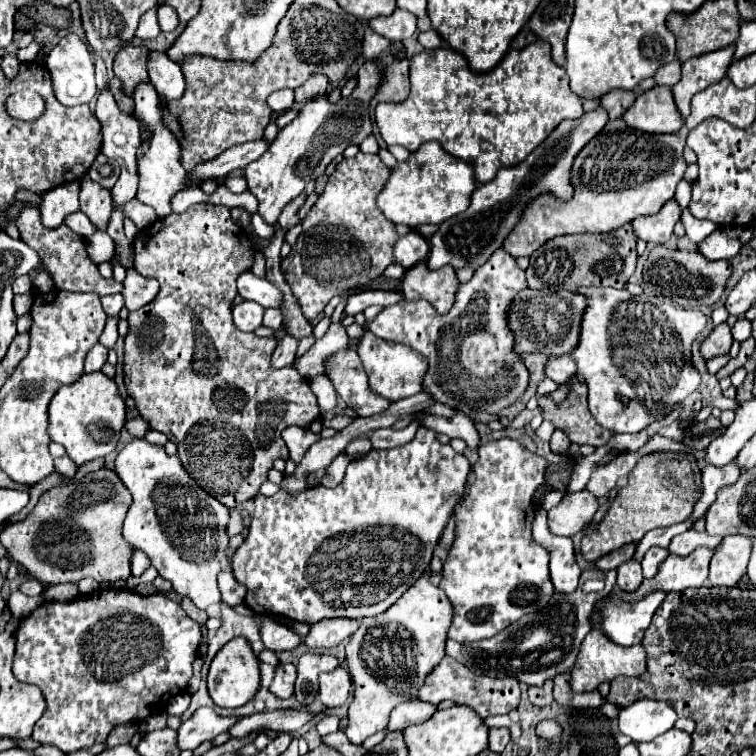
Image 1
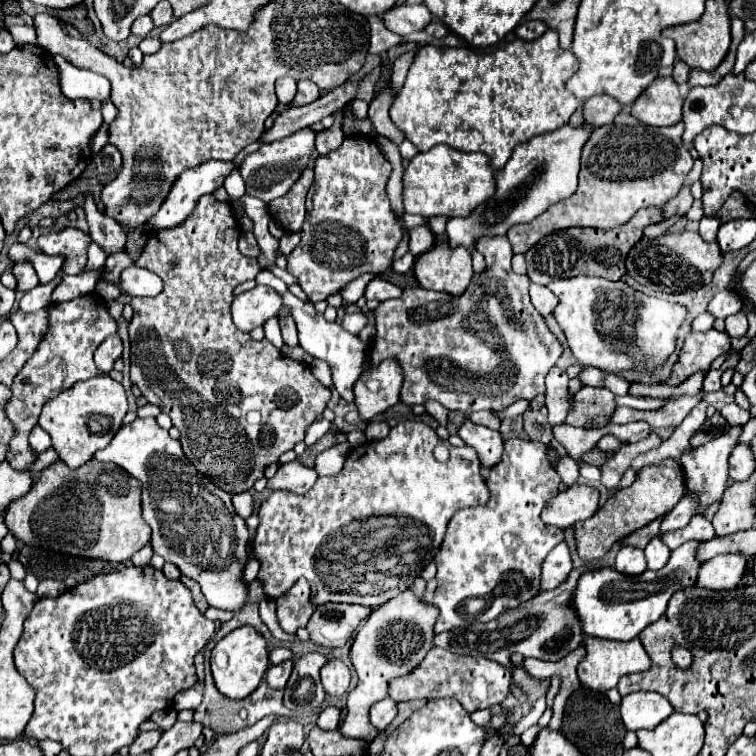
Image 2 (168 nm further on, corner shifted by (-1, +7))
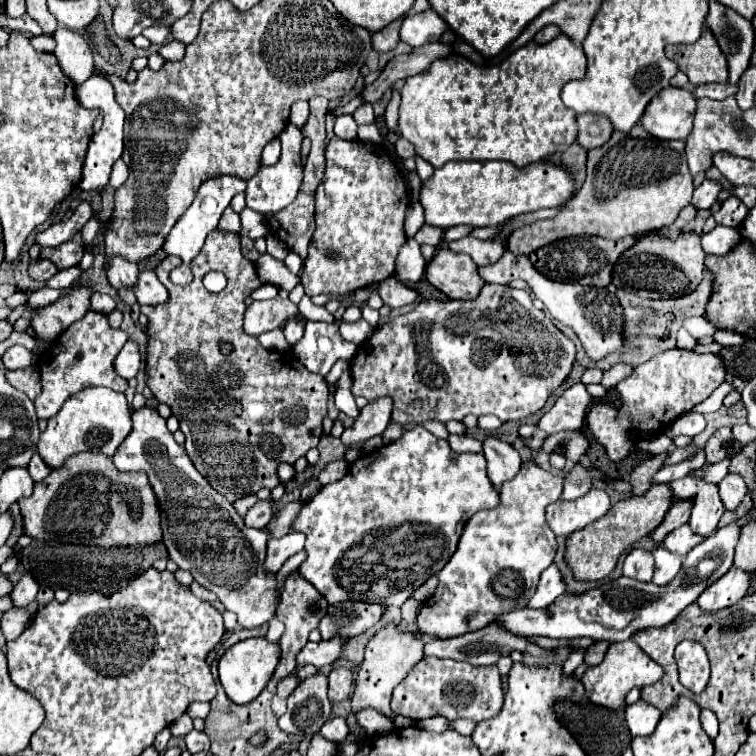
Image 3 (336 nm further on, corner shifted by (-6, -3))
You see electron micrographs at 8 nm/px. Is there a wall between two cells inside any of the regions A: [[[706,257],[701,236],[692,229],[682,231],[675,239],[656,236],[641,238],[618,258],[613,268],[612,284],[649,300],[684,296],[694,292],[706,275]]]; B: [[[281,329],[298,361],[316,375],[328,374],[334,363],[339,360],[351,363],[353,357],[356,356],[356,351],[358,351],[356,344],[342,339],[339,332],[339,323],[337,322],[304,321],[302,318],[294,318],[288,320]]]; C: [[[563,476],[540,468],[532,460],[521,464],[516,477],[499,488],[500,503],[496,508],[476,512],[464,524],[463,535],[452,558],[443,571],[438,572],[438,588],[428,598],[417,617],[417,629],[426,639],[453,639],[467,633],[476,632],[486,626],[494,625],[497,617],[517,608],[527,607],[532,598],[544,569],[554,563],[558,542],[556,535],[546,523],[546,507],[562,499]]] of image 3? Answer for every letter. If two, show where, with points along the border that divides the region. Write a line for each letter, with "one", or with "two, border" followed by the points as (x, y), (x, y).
A: one
B: two, border (305, 321), (303, 335), (291, 347)
C: one

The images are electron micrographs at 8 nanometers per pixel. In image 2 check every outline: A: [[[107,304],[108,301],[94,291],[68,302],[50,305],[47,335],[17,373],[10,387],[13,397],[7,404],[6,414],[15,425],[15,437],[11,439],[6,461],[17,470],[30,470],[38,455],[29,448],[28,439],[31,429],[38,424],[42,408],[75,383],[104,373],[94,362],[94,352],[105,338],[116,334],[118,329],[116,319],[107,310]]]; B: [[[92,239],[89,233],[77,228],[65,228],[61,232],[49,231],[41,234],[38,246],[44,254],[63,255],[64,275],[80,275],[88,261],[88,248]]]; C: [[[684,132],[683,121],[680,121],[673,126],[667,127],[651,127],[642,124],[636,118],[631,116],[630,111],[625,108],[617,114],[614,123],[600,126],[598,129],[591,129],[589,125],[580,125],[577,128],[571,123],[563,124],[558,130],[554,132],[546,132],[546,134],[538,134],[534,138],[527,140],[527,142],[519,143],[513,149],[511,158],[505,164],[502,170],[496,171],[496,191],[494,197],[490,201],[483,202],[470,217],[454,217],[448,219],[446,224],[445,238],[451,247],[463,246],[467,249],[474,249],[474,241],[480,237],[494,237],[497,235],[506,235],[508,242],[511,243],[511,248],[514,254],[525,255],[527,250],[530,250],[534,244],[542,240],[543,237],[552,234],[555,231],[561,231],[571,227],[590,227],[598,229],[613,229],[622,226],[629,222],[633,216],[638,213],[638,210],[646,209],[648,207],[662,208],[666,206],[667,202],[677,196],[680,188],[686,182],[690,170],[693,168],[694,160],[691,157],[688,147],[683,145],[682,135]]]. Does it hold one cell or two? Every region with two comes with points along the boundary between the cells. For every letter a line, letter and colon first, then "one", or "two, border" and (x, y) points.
A: one
B: one
C: two, border (593, 130), (581, 149), (574, 191), (529, 221), (515, 223), (506, 235)

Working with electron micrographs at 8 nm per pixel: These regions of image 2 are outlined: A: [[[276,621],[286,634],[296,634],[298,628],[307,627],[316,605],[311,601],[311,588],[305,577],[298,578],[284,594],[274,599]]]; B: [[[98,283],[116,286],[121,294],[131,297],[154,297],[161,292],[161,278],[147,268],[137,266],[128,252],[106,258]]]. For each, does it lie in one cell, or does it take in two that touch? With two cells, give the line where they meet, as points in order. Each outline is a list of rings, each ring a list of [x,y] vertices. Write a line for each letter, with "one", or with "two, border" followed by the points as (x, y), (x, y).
A: one
B: two, border (134, 262), (119, 275), (119, 283), (128, 293)

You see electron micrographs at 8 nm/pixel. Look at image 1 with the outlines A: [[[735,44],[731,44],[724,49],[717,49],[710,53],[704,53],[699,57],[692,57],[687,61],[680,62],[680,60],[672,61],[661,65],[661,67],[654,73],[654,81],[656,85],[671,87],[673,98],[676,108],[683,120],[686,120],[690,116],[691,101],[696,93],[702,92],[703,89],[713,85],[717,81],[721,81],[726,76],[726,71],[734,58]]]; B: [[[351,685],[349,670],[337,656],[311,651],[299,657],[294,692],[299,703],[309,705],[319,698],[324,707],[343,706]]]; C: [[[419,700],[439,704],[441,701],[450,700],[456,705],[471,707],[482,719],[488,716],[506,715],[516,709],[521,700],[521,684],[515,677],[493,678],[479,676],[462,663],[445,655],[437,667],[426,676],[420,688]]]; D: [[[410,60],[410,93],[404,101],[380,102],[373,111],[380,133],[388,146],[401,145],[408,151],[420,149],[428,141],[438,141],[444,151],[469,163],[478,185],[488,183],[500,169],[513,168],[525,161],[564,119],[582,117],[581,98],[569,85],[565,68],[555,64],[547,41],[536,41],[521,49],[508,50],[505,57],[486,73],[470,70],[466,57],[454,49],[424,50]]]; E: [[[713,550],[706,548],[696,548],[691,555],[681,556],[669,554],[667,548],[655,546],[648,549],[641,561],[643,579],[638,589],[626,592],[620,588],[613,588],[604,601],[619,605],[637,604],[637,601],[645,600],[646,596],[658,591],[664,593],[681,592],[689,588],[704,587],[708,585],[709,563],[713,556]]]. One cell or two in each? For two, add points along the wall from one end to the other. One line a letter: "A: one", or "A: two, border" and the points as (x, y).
A: two, border (681, 62), (680, 78), (672, 87)
B: two, border (343, 664), (331, 670), (323, 671), (318, 676), (317, 697)
C: one
D: one
E: two, border (669, 554), (660, 563), (657, 571), (650, 578), (645, 579)

